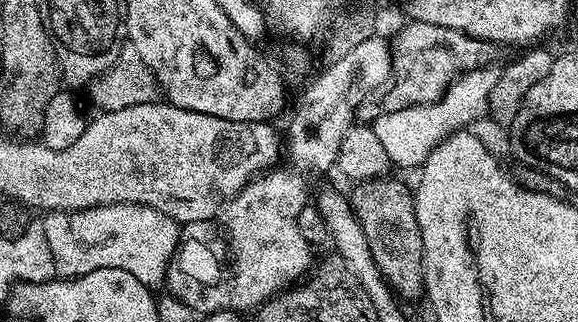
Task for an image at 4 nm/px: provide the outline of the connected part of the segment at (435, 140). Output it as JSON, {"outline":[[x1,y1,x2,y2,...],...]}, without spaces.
{"outline":[[490,64,480,66,477,70,467,70,455,78,447,88,447,92,438,102,403,108,399,112,387,112,371,123,376,139,383,144,390,163,397,166,414,166,420,168,425,165,427,156,443,140,447,140,458,130,472,127,472,122,477,122,486,117,488,97,491,88,499,80,500,69]]}

